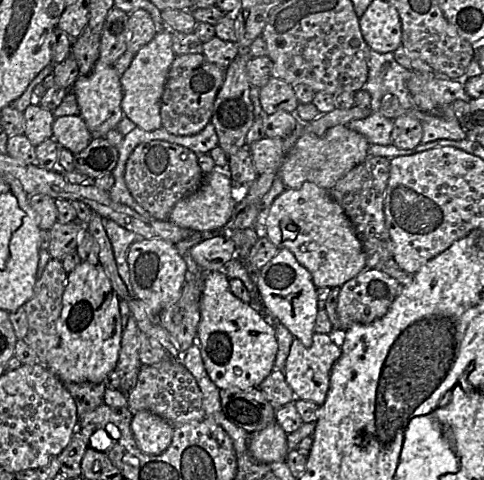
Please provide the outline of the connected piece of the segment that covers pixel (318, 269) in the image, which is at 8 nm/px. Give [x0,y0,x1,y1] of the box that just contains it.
[265,182,366,288]

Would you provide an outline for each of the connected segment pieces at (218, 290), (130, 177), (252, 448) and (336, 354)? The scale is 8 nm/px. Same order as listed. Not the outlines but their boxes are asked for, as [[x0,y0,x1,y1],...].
[[197,271,276,389],[124,140,204,221],[248,422,289,464],[284,331,340,406]]

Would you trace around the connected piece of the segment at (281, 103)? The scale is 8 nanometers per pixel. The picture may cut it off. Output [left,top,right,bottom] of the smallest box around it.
[260,77,299,115]

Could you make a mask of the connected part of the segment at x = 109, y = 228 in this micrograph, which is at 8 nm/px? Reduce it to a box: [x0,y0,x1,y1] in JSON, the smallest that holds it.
[103,219,143,295]

